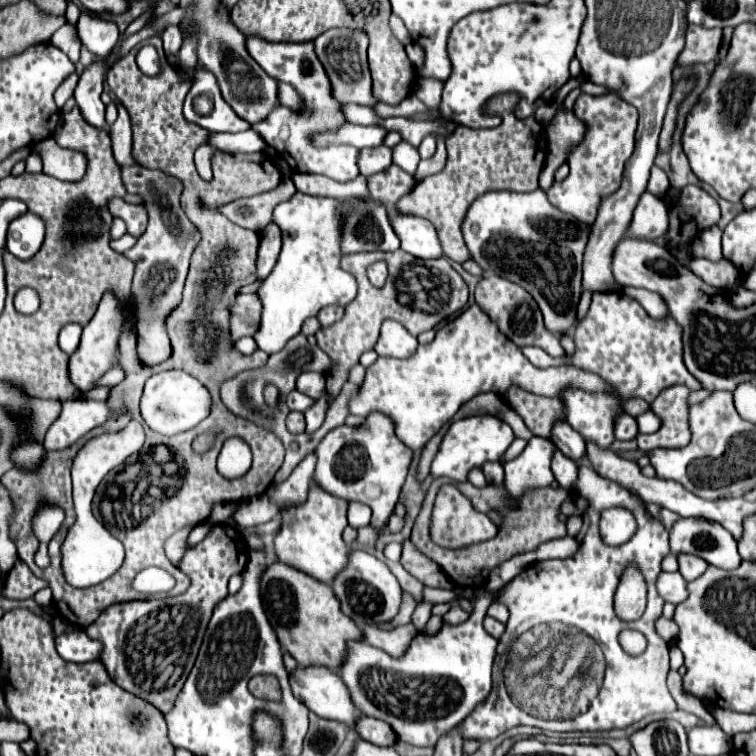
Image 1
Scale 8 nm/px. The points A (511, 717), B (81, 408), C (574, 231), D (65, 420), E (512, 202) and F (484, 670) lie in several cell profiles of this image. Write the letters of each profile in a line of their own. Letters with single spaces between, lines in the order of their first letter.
A
B D
C E
F

